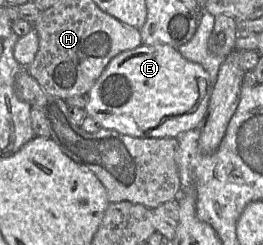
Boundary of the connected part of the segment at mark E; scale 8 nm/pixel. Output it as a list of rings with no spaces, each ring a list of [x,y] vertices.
[[[167,44],[144,45],[112,58],[89,91],[85,107],[101,128],[132,137],[177,137],[201,127],[206,115],[212,83],[198,63],[185,59]]]

